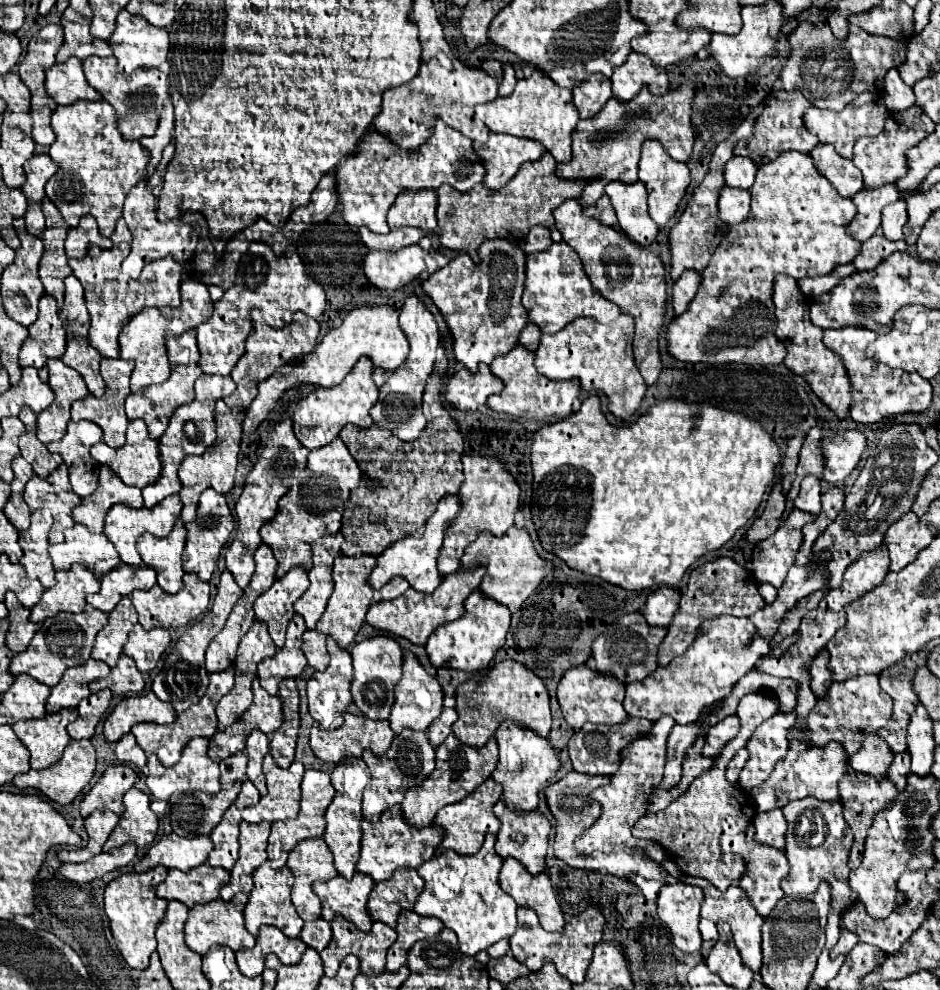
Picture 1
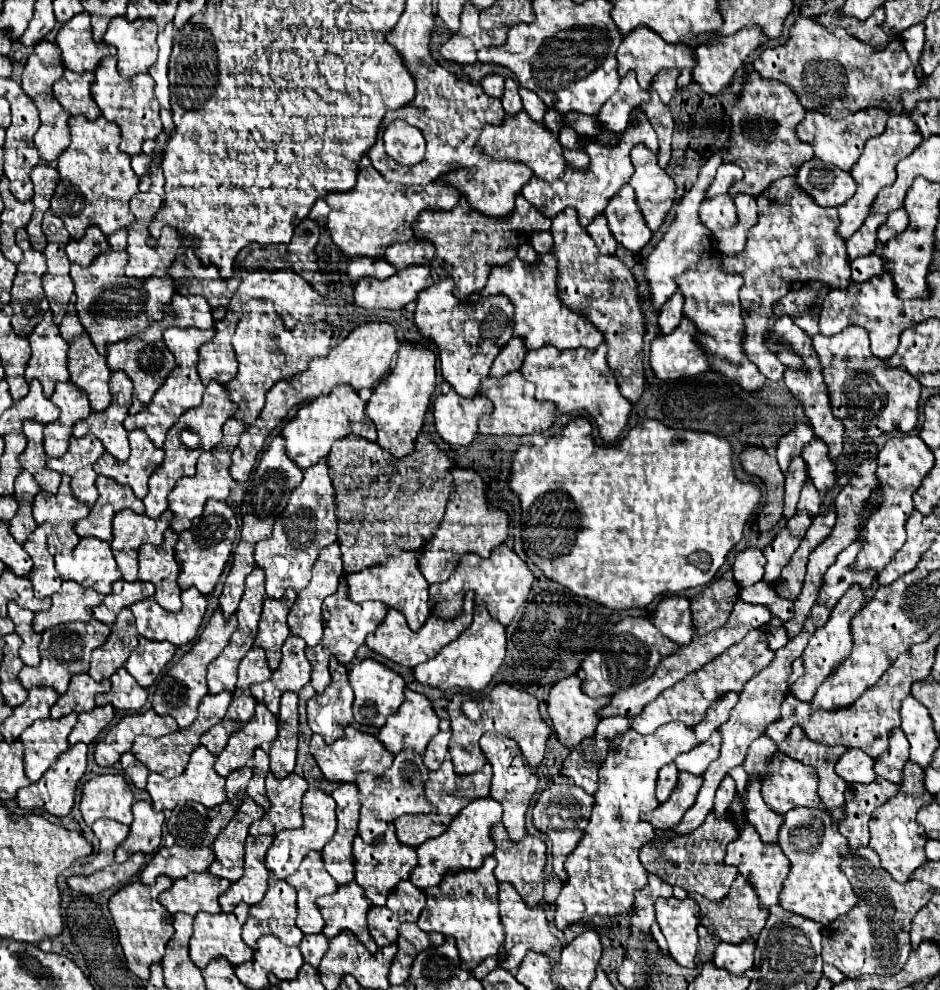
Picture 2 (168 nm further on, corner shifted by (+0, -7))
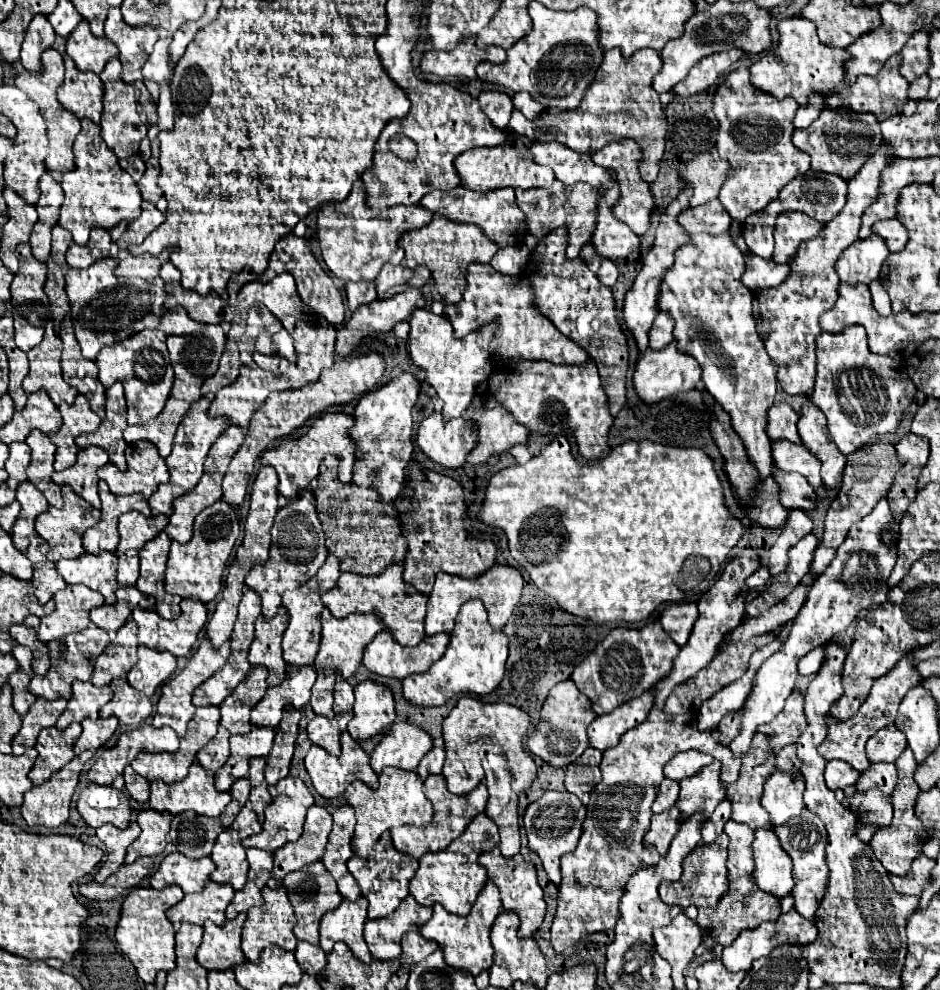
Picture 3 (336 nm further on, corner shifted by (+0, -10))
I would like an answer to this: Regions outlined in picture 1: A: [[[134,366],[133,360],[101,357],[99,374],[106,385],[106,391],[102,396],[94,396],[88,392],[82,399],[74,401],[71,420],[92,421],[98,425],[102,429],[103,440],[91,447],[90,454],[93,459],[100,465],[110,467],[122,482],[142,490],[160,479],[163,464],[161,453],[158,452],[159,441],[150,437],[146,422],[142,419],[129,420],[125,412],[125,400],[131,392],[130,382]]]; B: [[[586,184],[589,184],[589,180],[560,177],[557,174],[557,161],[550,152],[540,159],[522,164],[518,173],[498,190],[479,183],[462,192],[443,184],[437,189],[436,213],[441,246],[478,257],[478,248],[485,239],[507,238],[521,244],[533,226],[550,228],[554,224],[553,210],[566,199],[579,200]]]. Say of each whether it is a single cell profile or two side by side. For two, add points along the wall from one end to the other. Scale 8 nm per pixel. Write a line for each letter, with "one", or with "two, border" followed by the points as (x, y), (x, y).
A: two, border (129, 420), (123, 444), (114, 448), (102, 440)
B: one

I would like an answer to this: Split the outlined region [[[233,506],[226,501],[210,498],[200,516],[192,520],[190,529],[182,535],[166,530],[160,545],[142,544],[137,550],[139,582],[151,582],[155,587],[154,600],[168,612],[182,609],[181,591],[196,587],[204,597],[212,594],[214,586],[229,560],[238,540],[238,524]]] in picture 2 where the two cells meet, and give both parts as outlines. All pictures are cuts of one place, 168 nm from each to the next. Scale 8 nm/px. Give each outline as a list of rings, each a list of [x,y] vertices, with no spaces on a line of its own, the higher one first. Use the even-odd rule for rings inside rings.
[[[212,497],[206,501],[202,514],[192,520],[190,529],[179,535],[174,547],[174,557],[179,567],[177,581],[181,591],[196,587],[204,597],[213,593],[226,563],[232,560],[233,549],[238,540],[239,525],[234,513],[233,506]]]
[[[166,530],[160,545],[142,544],[137,550],[139,582],[151,582],[155,587],[154,600],[168,612],[182,609],[181,588],[178,586],[178,563],[174,547],[179,535]]]

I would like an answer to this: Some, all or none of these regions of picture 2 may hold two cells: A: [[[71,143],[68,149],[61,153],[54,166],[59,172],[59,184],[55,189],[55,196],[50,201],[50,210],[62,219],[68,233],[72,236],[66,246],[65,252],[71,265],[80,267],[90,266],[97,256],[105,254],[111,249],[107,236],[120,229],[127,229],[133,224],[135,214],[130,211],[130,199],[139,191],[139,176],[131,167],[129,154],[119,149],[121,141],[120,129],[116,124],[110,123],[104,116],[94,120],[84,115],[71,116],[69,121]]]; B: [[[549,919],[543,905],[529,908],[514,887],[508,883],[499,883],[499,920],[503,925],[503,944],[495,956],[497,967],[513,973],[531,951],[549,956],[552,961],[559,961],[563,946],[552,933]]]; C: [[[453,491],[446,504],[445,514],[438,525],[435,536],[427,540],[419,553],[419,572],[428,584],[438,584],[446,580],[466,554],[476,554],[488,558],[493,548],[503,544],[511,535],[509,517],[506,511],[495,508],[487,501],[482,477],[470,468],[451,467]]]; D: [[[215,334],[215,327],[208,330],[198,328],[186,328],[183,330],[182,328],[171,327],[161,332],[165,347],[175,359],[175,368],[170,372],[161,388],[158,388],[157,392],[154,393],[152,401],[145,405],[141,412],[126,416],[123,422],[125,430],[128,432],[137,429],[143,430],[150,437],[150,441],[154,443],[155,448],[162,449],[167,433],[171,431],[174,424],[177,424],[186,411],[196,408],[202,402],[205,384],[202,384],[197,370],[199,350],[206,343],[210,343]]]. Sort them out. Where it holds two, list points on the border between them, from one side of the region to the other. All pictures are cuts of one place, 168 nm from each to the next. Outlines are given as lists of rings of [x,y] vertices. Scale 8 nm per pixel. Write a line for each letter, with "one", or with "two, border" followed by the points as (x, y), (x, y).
A: two, border (106, 237), (95, 225), (91, 225), (81, 237), (72, 239)
B: one
C: one
D: one

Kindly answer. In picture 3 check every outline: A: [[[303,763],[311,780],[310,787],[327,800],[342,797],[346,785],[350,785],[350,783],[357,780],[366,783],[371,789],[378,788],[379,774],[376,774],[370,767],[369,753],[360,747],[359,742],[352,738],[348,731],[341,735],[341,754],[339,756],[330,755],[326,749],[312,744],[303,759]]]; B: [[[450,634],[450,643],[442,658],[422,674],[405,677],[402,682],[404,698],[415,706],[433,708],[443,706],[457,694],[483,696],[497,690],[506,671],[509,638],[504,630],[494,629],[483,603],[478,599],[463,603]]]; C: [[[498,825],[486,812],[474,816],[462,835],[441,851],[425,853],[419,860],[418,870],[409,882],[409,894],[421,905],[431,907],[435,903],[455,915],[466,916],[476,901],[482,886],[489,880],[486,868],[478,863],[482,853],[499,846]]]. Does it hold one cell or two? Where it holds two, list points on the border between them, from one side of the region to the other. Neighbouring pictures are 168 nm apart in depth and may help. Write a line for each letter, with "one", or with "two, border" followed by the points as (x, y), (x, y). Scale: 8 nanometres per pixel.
A: one
B: one
C: one

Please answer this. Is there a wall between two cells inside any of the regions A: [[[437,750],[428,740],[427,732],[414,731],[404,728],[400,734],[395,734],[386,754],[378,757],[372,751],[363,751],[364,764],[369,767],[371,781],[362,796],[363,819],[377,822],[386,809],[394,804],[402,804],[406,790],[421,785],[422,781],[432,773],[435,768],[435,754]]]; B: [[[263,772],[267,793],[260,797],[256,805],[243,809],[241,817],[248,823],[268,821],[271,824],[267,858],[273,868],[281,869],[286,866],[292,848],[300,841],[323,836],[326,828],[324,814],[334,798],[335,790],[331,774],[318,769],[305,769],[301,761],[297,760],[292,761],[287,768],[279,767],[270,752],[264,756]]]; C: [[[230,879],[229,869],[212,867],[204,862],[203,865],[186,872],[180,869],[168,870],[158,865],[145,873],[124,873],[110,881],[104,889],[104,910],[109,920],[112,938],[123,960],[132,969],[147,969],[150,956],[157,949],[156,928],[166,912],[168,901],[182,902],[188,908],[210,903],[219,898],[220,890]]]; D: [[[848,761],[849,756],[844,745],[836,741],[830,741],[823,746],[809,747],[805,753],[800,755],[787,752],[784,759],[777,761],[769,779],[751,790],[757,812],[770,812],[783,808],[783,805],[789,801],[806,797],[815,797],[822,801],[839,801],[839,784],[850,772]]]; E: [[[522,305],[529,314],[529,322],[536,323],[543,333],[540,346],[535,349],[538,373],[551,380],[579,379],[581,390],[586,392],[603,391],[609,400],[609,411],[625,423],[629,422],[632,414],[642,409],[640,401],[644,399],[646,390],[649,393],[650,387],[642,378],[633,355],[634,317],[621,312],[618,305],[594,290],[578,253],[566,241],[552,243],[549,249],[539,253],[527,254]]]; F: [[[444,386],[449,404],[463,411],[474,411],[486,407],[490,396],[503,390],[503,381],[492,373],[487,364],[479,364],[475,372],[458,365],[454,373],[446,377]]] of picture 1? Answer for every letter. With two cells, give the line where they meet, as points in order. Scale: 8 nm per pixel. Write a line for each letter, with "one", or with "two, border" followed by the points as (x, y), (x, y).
A: one
B: two, border (305, 769), (300, 782), (300, 801), (297, 814), (293, 818), (275, 820), (271, 824)
C: two, border (169, 870), (165, 879), (155, 888), (155, 893), (167, 901)
D: one
E: two, border (621, 312), (609, 322), (598, 321), (590, 316), (576, 317), (556, 332), (543, 334)
F: one

